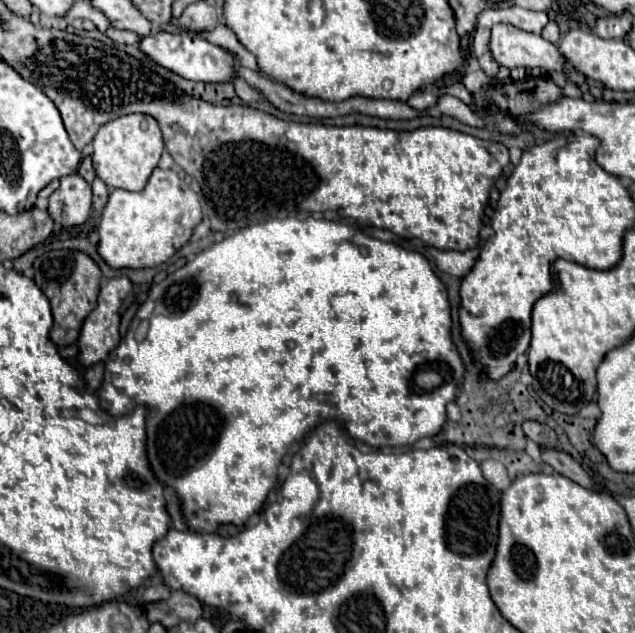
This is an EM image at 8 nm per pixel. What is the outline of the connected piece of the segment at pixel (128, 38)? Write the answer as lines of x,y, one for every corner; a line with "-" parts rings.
108,28
106,32
114,42
118,44
138,44
142,38
136,34
136,32
130,32
130,30
118,30
118,28

